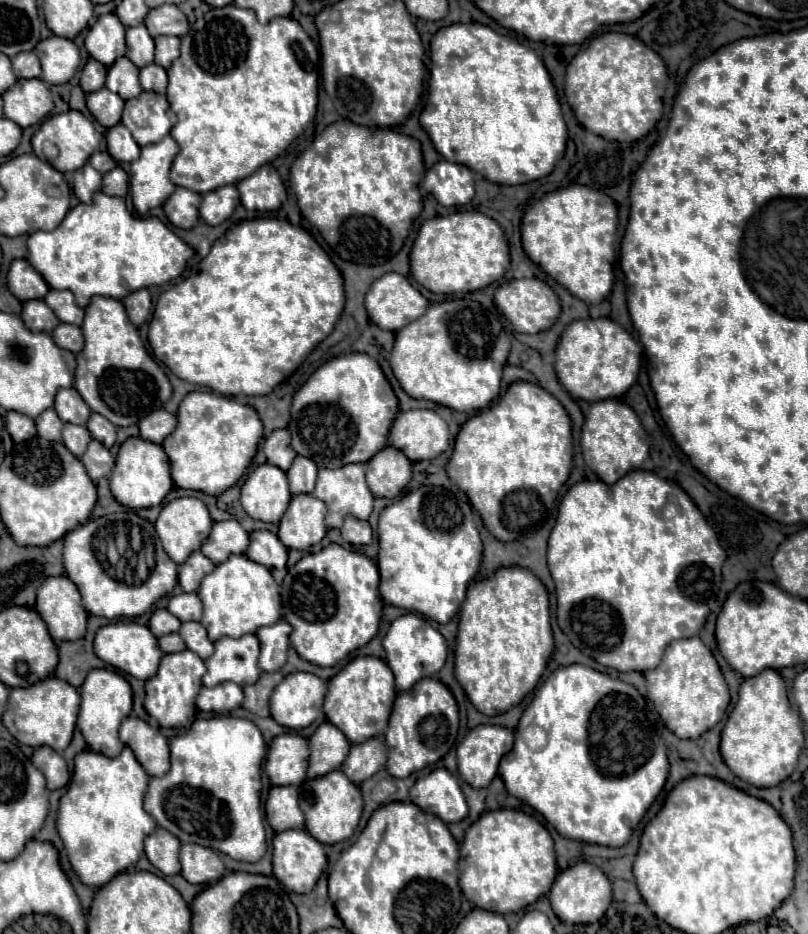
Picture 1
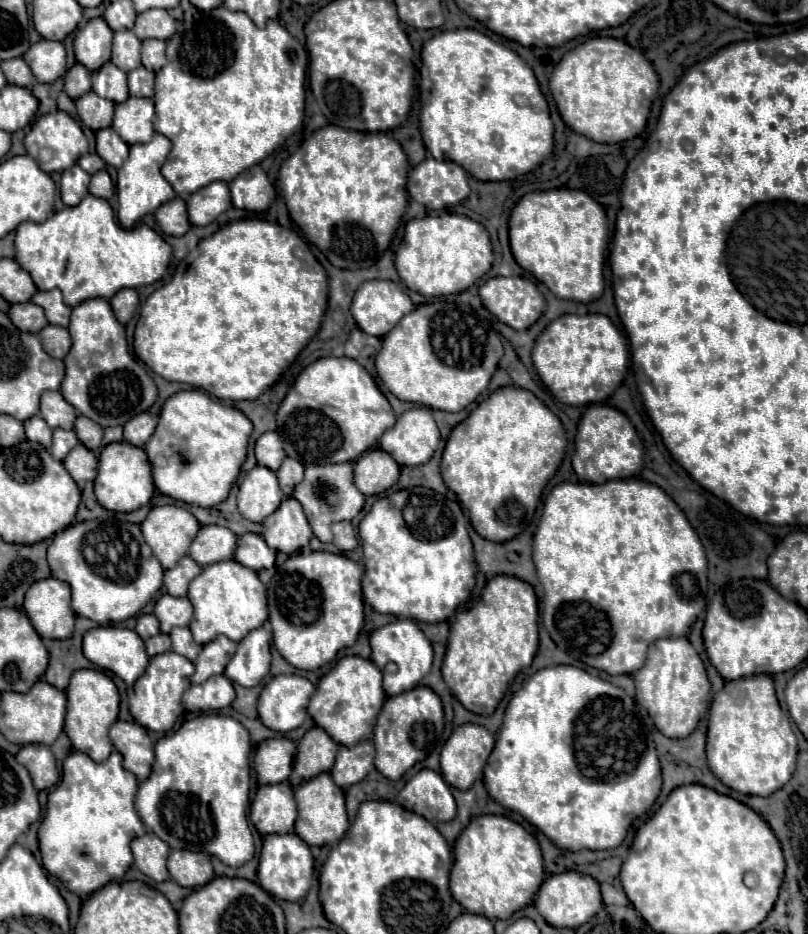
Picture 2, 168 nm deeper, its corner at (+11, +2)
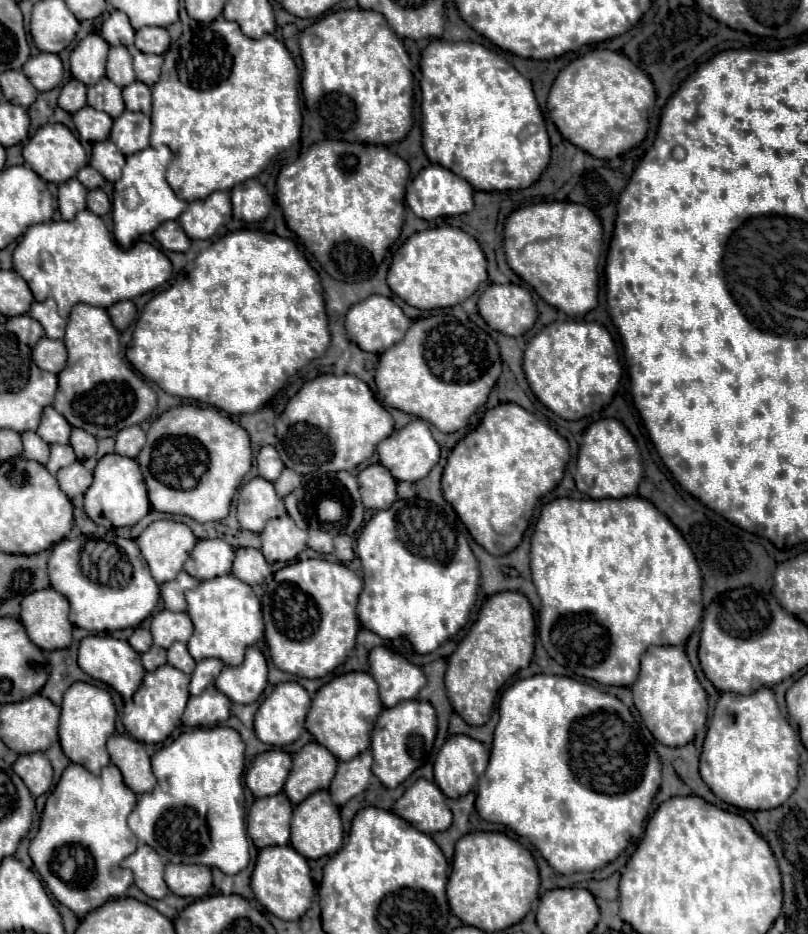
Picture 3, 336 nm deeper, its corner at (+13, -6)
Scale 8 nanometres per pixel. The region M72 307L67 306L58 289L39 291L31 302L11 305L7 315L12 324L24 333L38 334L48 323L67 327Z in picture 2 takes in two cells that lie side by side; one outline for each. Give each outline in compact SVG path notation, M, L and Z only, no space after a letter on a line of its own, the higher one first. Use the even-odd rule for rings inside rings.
M58 289L36 292L31 302L44 309L46 319L50 324L69 326L72 307L66 305Z
M32 302L12 304L7 315L12 324L24 333L38 334L49 323L44 309Z

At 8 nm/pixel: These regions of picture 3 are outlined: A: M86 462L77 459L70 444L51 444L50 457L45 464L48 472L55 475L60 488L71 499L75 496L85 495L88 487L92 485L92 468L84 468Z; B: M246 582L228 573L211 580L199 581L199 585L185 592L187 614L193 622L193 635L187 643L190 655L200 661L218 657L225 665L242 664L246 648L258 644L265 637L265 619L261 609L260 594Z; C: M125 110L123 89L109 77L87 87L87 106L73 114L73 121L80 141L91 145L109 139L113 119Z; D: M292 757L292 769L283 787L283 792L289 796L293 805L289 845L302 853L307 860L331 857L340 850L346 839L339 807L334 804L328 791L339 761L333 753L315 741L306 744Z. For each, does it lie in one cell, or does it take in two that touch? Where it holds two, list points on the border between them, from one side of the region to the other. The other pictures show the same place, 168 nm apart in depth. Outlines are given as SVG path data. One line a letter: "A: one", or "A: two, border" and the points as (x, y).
A: two, border (77, 459), (65, 466), (54, 474)
B: one
C: two, border (87, 105), (89, 104), (98, 110), (104, 111), (112, 119)
D: two, border (327, 790), (325, 788), (318, 788), (299, 803), (293, 805)

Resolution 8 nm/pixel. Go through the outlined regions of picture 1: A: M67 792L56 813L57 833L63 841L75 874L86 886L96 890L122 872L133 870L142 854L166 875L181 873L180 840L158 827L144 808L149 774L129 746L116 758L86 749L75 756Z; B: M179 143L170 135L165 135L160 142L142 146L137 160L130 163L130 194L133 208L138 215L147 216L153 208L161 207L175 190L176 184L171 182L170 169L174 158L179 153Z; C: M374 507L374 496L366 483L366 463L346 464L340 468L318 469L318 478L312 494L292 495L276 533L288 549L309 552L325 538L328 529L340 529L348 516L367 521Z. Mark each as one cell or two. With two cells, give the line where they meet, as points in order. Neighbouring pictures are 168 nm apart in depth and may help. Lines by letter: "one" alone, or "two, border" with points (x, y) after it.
A: two, border (157, 826), (143, 840), (143, 853)
B: one
C: two, border (311, 494), (326, 506), (324, 519), (328, 528)

